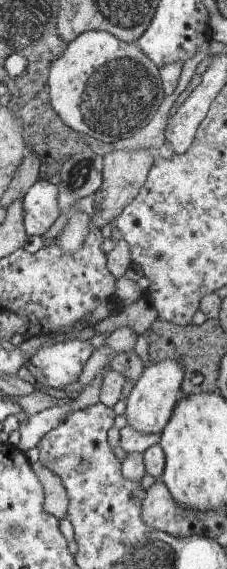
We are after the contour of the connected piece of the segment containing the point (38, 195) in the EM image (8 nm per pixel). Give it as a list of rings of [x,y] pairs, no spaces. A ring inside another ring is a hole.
[[[38,180],[22,200],[24,227],[28,236],[43,236],[60,215],[58,186]]]

